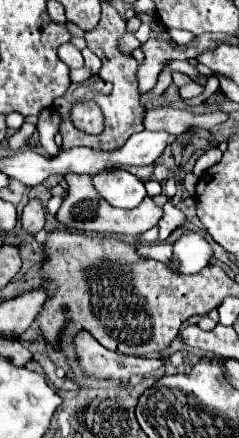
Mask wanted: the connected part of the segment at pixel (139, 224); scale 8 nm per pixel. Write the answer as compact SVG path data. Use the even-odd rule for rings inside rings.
M66 174L64 180L70 186L68 198L64 200L62 208L58 210L56 218L58 222L62 222L64 226L70 226L74 230L82 230L88 234L96 234L96 236L128 236L128 238L136 238L140 234L144 234L146 230L150 230L152 226L158 224L158 220L162 218L162 206L158 206L150 196L132 210L118 210L110 204L106 204L96 192L94 186L90 186L90 176L82 176L82 174Z

